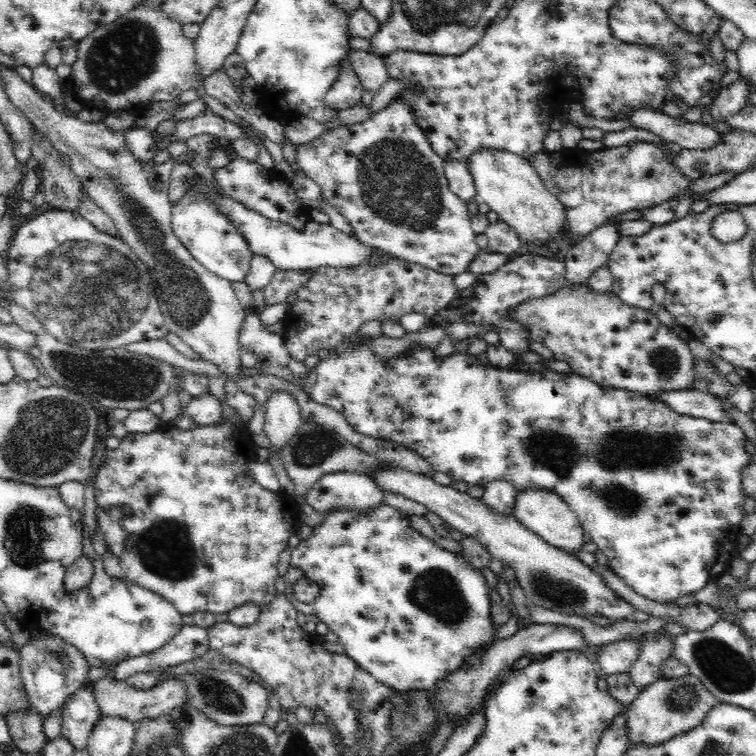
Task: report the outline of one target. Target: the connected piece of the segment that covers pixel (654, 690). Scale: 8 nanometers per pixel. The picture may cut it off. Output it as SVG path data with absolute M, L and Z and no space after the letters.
M688 673L673 679L658 679L651 682L626 707L628 740L630 744L660 744L666 739L700 726L708 711L718 704L716 697L697 676Z

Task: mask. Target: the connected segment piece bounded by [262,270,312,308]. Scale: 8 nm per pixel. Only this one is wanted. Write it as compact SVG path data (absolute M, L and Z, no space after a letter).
M278 270L266 288L262 291L262 302L264 308L285 302L290 291L299 290L302 285L312 276L312 272L300 270Z

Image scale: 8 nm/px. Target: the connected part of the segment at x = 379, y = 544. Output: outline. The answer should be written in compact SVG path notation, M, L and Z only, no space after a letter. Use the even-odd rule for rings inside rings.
M385 504L370 515L356 515L352 511L339 511L324 516L324 522L318 528L314 528L313 536L301 540L301 543L292 550L290 568L283 576L285 580L283 595L300 614L314 614L318 620L325 622L329 630L338 635L339 643L346 649L346 656L359 664L364 671L368 671L378 682L388 685L396 691L434 689L448 675L460 668L464 659L469 657L474 650L494 641L491 623L491 589L485 582L485 577L471 564L467 564L463 558L446 549L439 548L432 540L414 531L409 523L410 516ZM300 577L308 577L320 585L320 596L312 604L302 604L294 598L293 582Z

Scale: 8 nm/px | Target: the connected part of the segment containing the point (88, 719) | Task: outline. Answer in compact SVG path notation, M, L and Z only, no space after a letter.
M83 686L78 688L63 705L63 710L61 736L76 752L84 752L92 727L102 715L94 694Z

